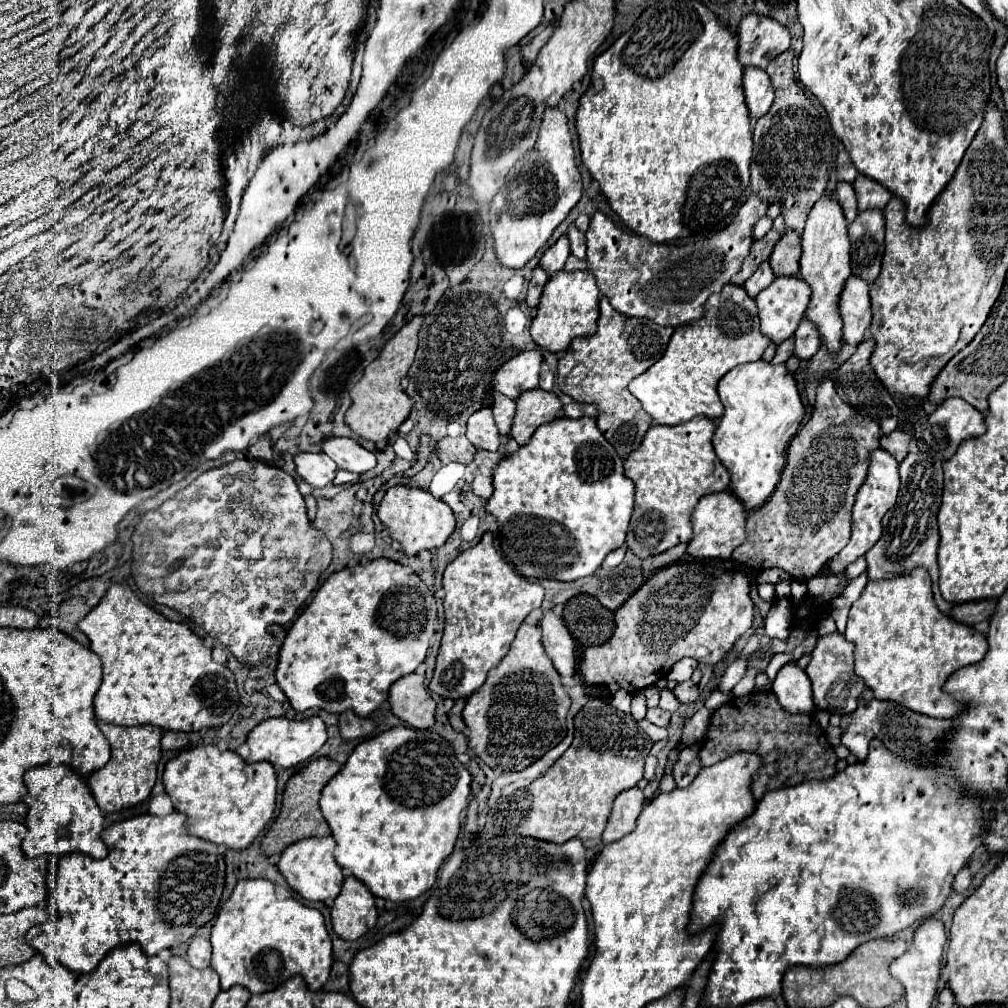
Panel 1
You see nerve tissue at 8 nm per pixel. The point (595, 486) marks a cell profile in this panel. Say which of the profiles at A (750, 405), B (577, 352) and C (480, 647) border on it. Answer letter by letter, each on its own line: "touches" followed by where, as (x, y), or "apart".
A: apart
B: touches (607, 440)
C: touches (512, 564)

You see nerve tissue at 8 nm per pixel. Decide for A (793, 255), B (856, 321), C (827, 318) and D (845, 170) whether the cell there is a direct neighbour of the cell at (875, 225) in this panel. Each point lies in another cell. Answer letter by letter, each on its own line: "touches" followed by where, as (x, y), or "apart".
A: apart
B: touches (860, 277)
C: touches (850, 248)
D: apart

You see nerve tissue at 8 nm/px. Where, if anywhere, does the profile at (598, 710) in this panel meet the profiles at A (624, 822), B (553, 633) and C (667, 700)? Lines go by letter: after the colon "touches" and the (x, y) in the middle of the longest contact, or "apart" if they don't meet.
A: touches (611, 810)
B: apart
C: apart

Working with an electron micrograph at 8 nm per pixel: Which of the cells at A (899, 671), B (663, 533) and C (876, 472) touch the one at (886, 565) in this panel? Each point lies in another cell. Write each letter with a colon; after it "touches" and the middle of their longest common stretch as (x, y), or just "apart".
A: touches (900, 574)
B: apart
C: touches (887, 510)

